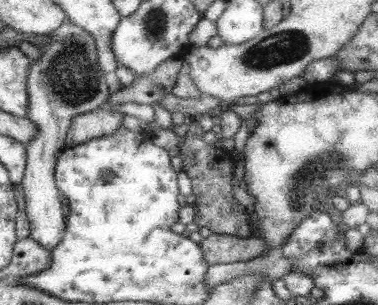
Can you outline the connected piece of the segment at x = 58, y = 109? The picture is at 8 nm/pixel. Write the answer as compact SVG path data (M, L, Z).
M70 20L62 23L58 30L48 33L50 41L39 46L41 58L29 65L29 110L25 118L34 122L36 134L32 141L25 141L26 166L22 179L26 197L26 215L30 221L30 237L42 247L51 251L64 238L64 210L62 210L61 189L54 184L56 156L64 148L64 136L74 116L104 108L109 100L110 90L105 73L99 68L98 45L94 36Z

